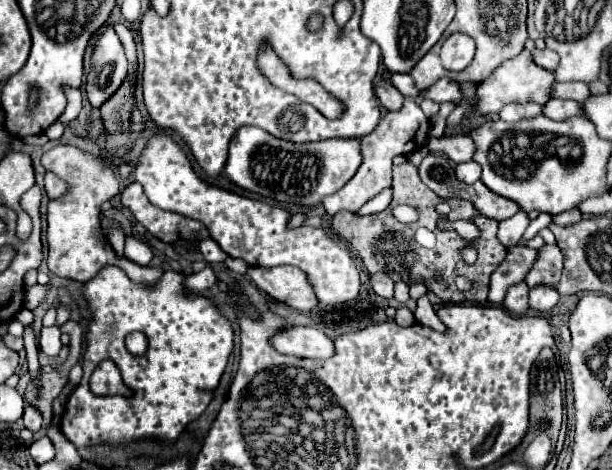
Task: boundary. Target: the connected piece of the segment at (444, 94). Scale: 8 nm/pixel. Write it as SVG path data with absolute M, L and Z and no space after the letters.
M443 77L443 79L437 81L433 87L421 91L421 97L423 97L423 99L433 99L433 101L437 101L437 103L439 103L439 101L455 101L455 103L459 103L459 99L461 99L459 83Z

